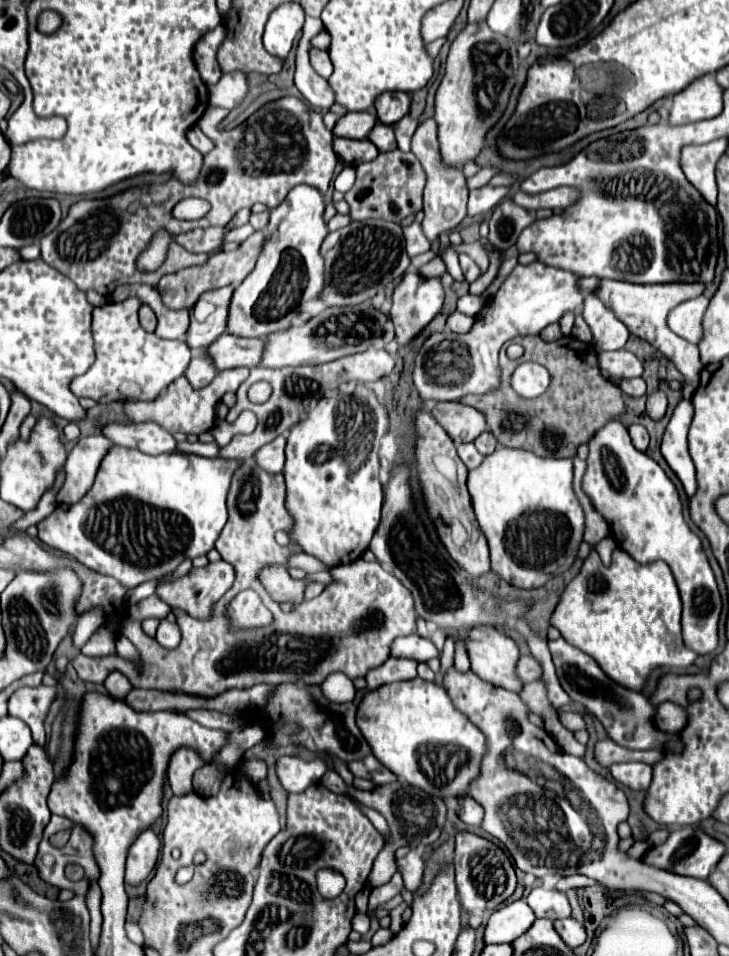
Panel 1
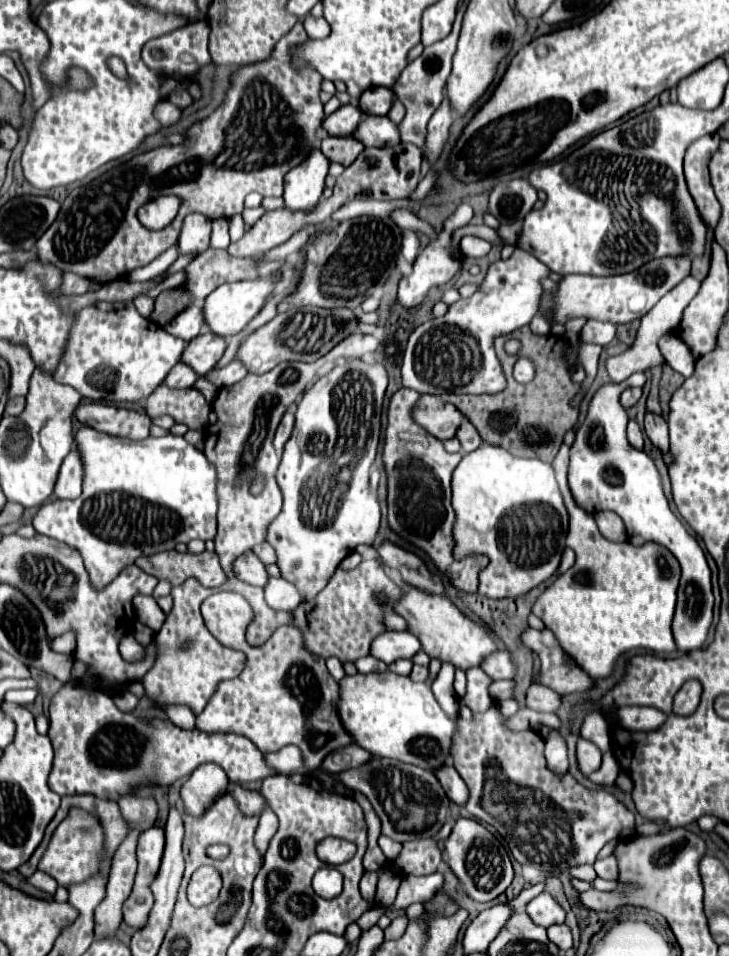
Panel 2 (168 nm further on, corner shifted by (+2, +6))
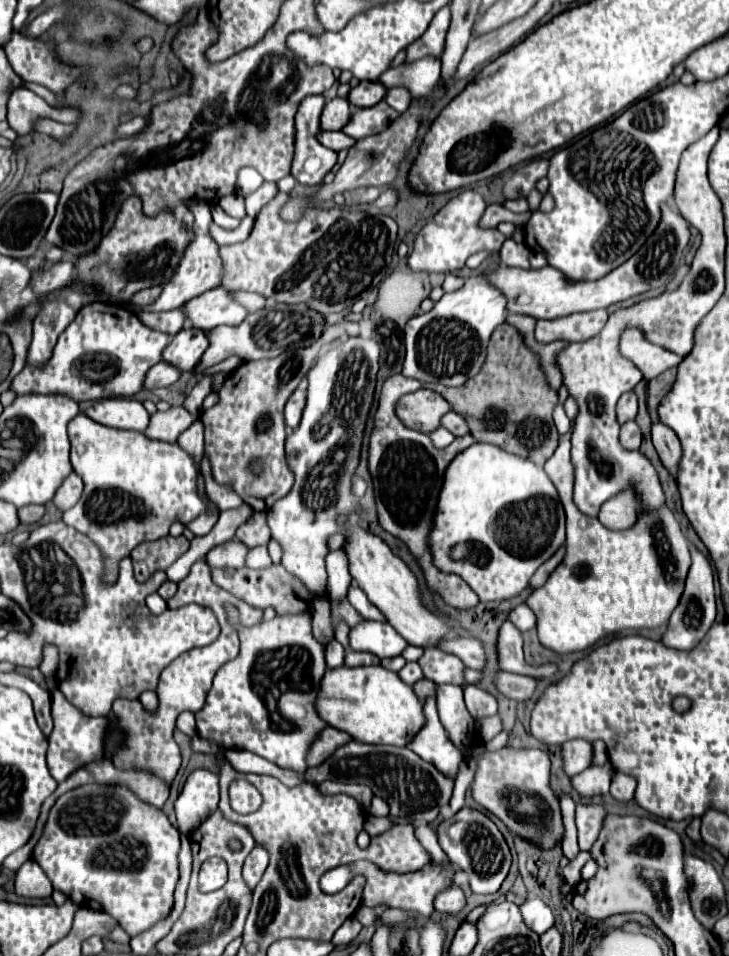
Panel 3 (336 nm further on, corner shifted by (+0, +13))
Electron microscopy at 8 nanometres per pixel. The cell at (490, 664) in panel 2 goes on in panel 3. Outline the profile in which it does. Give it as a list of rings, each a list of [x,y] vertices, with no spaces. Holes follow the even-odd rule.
[[[458,636],[458,638],[444,640],[438,648],[444,652],[450,652],[450,654],[456,654],[472,670],[484,670],[486,662],[488,662],[484,644],[480,640],[474,640],[472,636]]]

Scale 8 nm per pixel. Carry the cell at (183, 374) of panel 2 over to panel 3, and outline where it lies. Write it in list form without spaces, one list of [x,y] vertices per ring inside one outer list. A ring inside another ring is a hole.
[[[160,362],[154,368],[150,368],[150,372],[146,374],[146,382],[144,388],[152,390],[152,388],[164,388],[164,386],[172,386],[178,378],[180,378],[180,370],[174,368],[168,362]]]

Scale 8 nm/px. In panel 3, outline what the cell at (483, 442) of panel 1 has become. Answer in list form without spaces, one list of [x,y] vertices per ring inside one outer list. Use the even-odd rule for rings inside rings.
[[[448,412],[444,418],[442,418],[442,426],[448,428],[454,436],[466,436],[470,434],[470,428],[468,428],[468,420],[458,414],[458,412]]]

